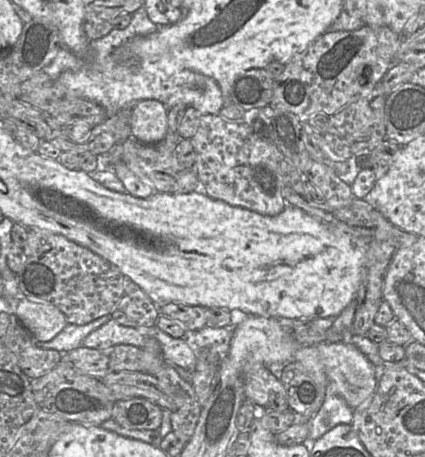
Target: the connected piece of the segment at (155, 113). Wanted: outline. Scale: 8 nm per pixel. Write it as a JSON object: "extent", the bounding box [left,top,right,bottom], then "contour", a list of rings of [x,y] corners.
{"extent":[131,100,168,144],"contour":[[[141,100],[131,107],[131,136],[143,144],[163,141],[167,132],[168,109],[157,100]]]}

